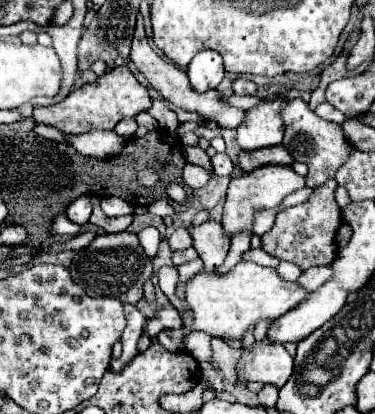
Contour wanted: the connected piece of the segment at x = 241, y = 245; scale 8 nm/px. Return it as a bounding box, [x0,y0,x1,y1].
[217,232,251,275]

